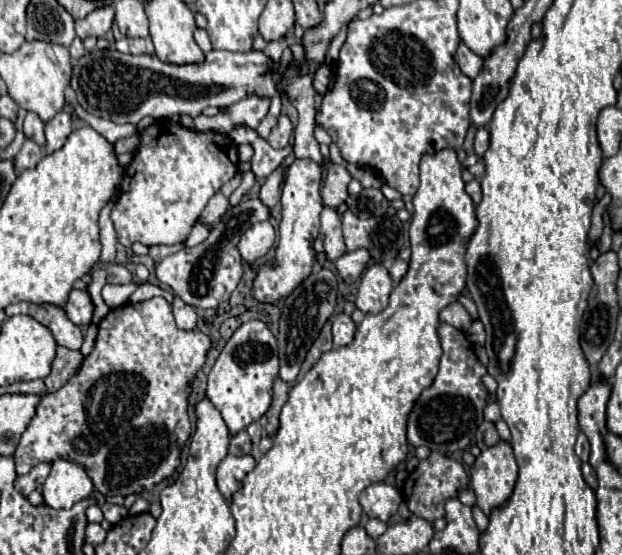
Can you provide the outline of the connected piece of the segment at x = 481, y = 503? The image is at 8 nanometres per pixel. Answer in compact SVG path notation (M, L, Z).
M507 442L487 448L471 466L471 488L477 496L477 506L489 516L493 508L507 502L518 478L518 466Z

